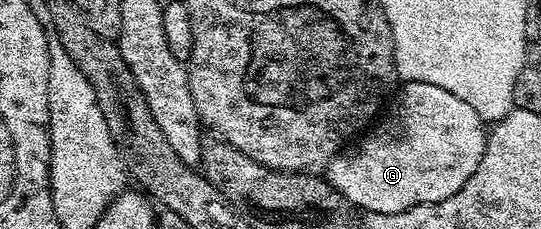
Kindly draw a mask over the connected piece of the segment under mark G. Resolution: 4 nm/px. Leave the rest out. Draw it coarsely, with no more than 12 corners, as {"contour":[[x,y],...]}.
{"contour":[[405,81],[388,121],[326,180],[364,213],[450,199],[482,163],[486,122]]}

